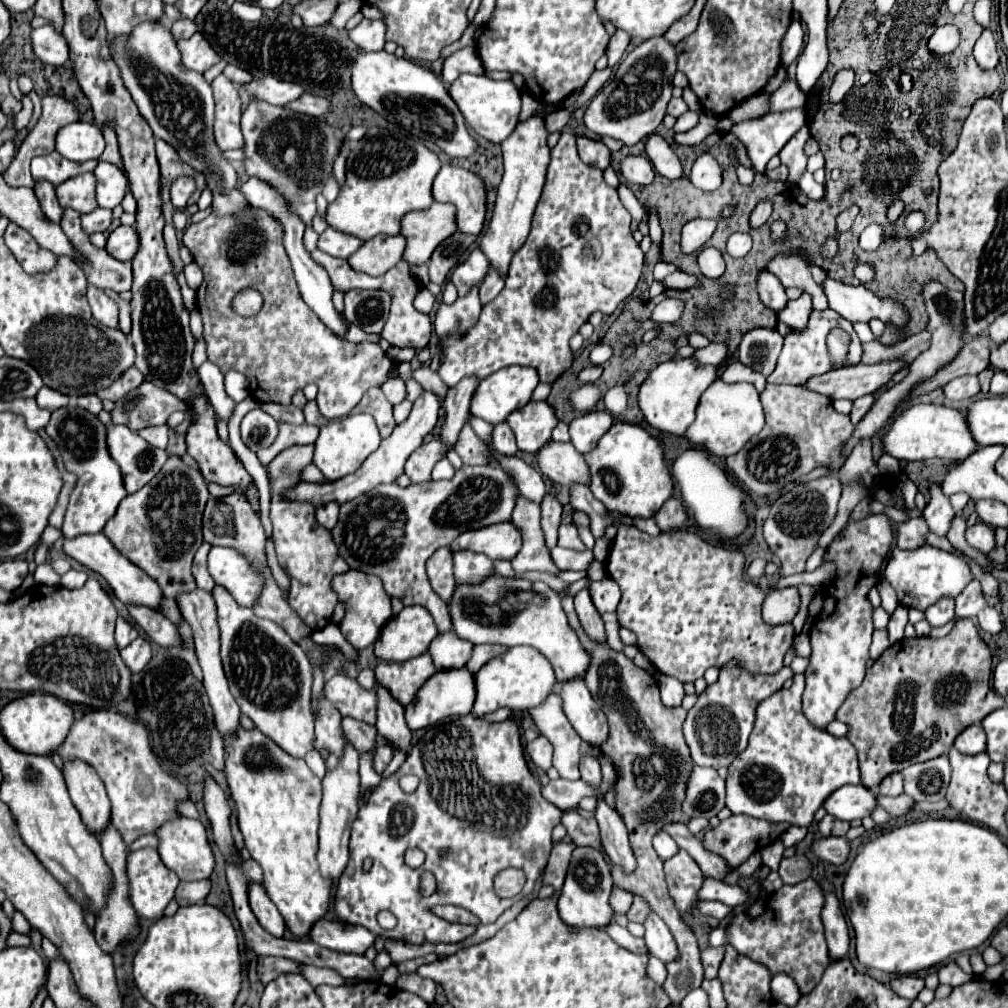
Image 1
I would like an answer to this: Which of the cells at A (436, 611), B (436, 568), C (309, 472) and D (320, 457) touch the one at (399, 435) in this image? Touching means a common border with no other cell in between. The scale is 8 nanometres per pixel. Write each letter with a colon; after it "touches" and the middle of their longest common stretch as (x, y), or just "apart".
A: touches (367, 493)
B: apart
C: touches (313, 481)
D: touches (360, 464)

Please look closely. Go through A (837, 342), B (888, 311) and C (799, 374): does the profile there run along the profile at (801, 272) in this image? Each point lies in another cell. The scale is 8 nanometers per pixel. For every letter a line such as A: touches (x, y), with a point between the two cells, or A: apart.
A: apart
B: touches (826, 296)
C: touches (821, 310)

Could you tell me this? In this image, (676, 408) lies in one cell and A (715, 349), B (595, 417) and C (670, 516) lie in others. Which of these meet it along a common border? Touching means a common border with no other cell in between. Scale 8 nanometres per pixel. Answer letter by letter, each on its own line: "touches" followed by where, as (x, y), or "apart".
A: touches (701, 363)
B: apart
C: apart

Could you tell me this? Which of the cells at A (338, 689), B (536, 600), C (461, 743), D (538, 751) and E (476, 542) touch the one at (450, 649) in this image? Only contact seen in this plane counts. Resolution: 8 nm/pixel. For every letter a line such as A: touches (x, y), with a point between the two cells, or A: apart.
A: apart
B: touches (463, 637)
C: apart
D: apart
E: apart

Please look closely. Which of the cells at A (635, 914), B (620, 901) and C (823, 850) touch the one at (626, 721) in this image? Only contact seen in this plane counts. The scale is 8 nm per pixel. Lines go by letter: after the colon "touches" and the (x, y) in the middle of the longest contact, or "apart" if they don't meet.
A: touches (645, 900)
B: touches (623, 888)
C: apart

